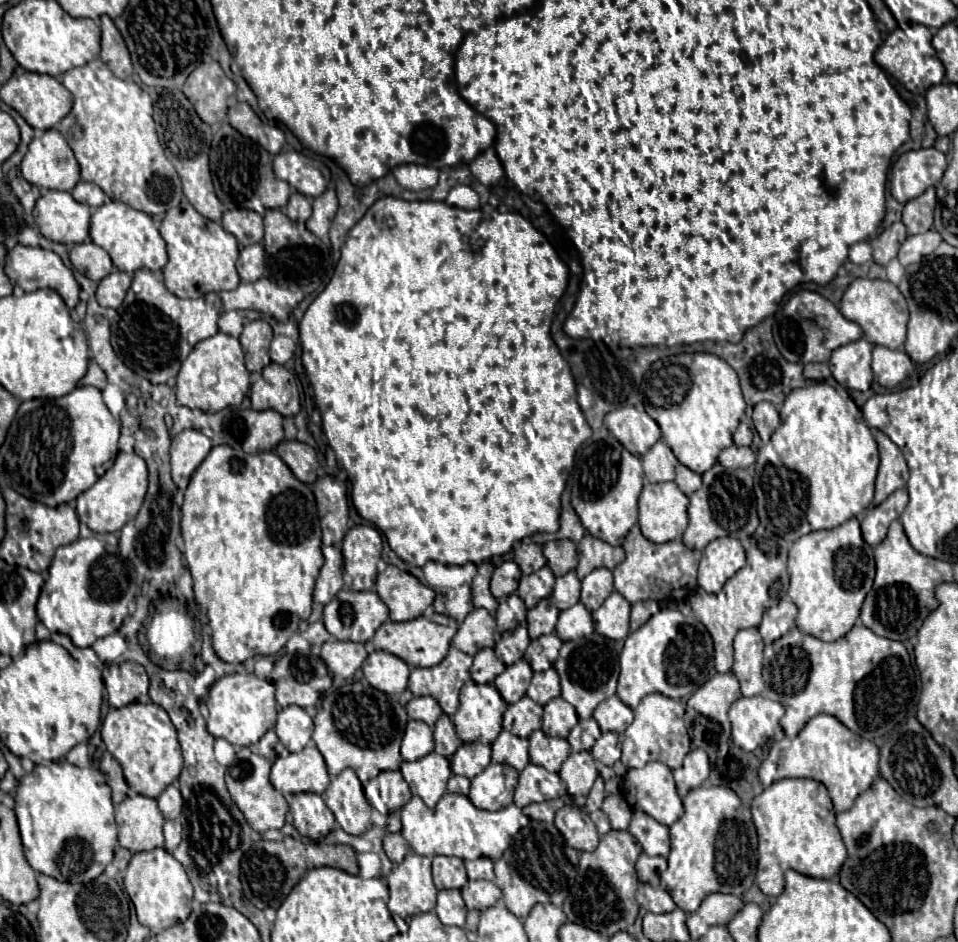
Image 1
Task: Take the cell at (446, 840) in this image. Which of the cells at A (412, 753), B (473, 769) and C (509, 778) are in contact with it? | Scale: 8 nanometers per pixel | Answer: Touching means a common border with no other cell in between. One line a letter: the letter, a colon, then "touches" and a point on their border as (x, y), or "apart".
A: apart
B: apart
C: touches (487, 809)

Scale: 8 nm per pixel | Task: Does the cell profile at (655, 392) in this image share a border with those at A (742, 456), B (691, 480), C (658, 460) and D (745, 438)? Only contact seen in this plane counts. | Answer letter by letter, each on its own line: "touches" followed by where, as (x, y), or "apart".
A: touches (723, 449)
B: touches (690, 468)
C: touches (671, 450)
D: touches (735, 431)

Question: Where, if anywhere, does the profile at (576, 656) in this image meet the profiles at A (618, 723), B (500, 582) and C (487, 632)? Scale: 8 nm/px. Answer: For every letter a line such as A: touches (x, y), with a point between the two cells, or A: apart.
A: touches (602, 702)
B: apart
C: apart

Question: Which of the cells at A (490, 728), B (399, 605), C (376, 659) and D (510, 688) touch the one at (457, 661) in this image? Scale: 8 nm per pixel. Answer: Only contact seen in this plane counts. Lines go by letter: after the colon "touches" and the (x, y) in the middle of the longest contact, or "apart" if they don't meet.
A: touches (459, 698)
B: apart
C: touches (408, 678)
D: apart

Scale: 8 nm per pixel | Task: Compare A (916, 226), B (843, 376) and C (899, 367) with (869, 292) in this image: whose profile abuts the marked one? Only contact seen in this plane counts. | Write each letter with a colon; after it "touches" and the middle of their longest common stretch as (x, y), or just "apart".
A: apart
B: touches (868, 340)
C: touches (888, 347)

